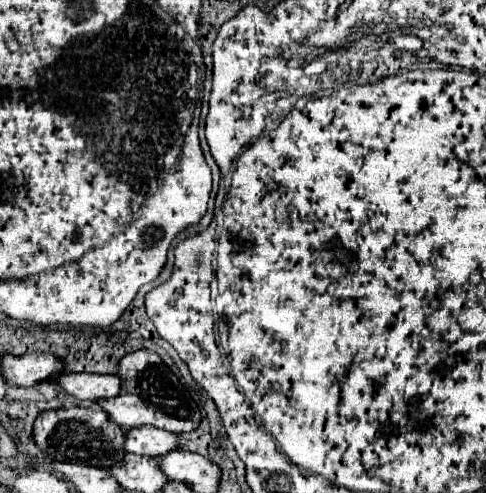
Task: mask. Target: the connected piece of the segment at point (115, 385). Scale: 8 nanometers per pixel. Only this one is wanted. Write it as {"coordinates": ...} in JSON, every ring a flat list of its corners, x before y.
{"coordinates":[[65,372,57,380,57,384,77,400,95,400,95,402,101,398,113,398,121,390,119,376,101,376,101,374]]}

